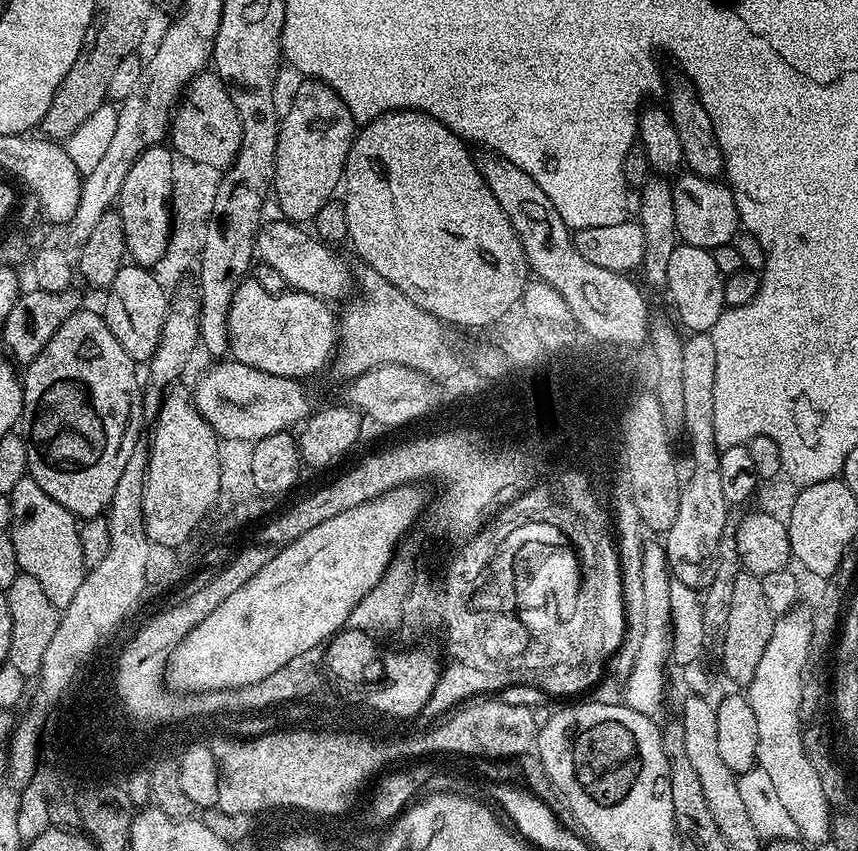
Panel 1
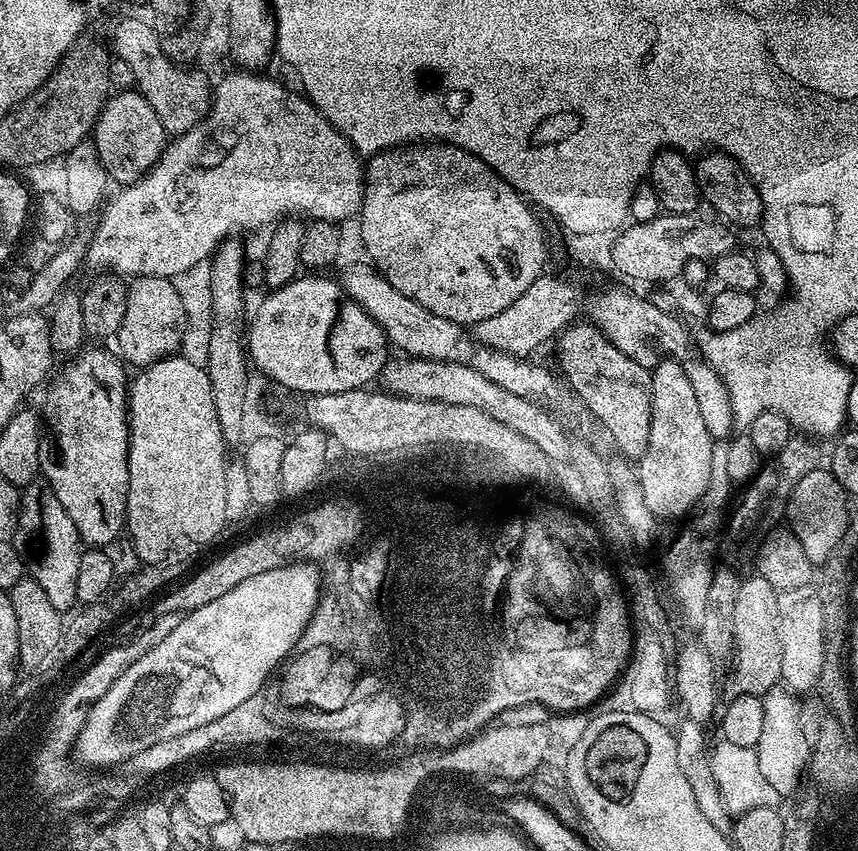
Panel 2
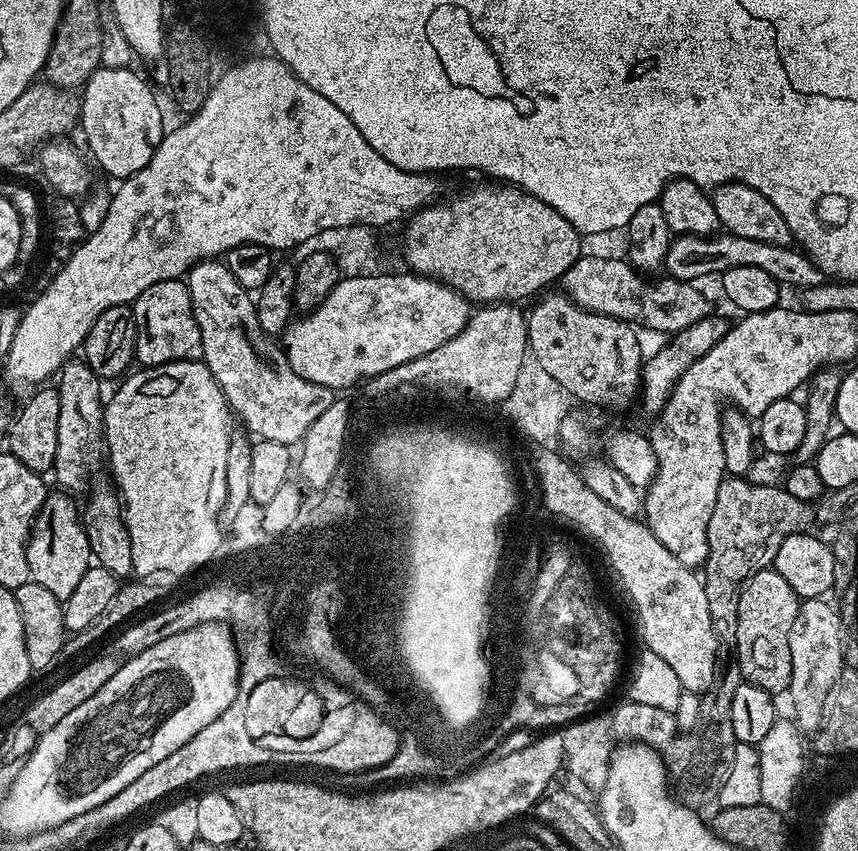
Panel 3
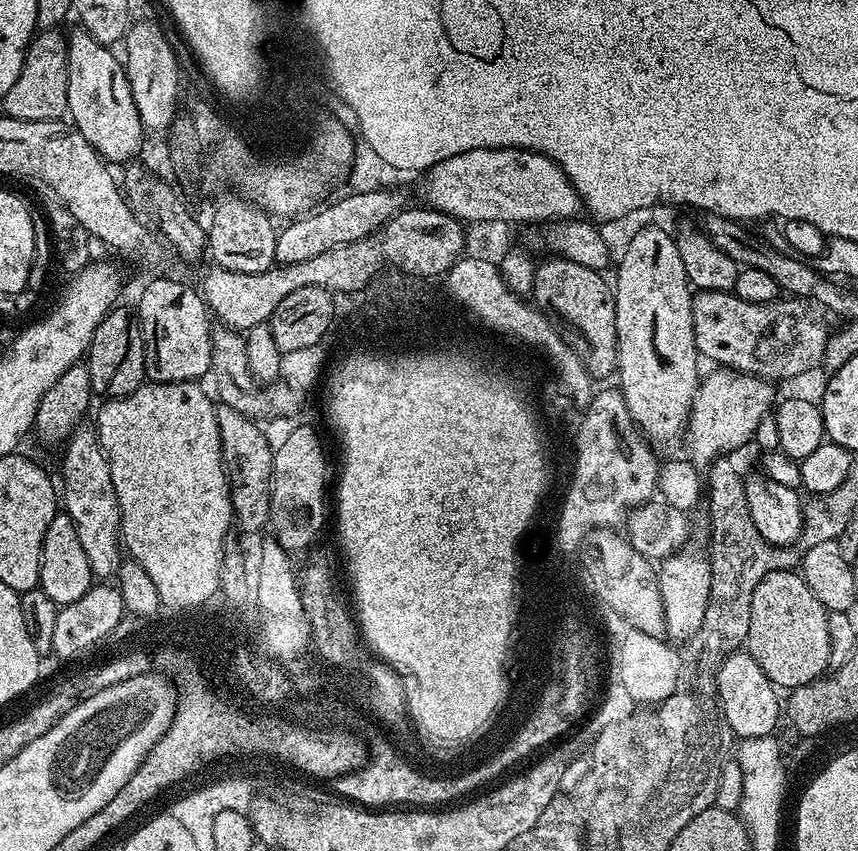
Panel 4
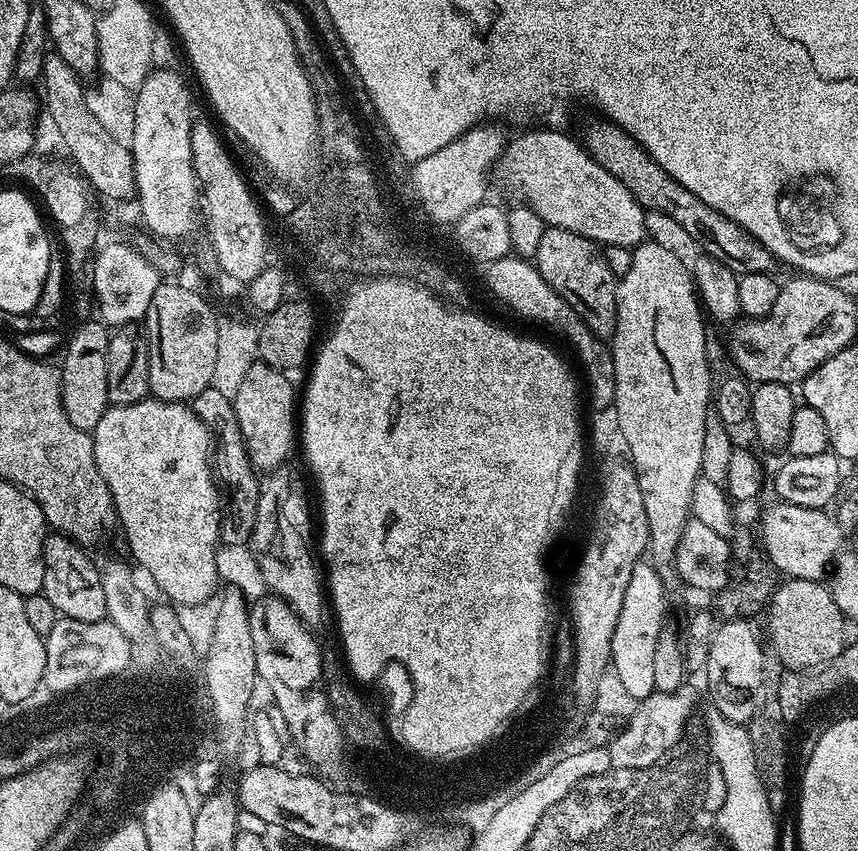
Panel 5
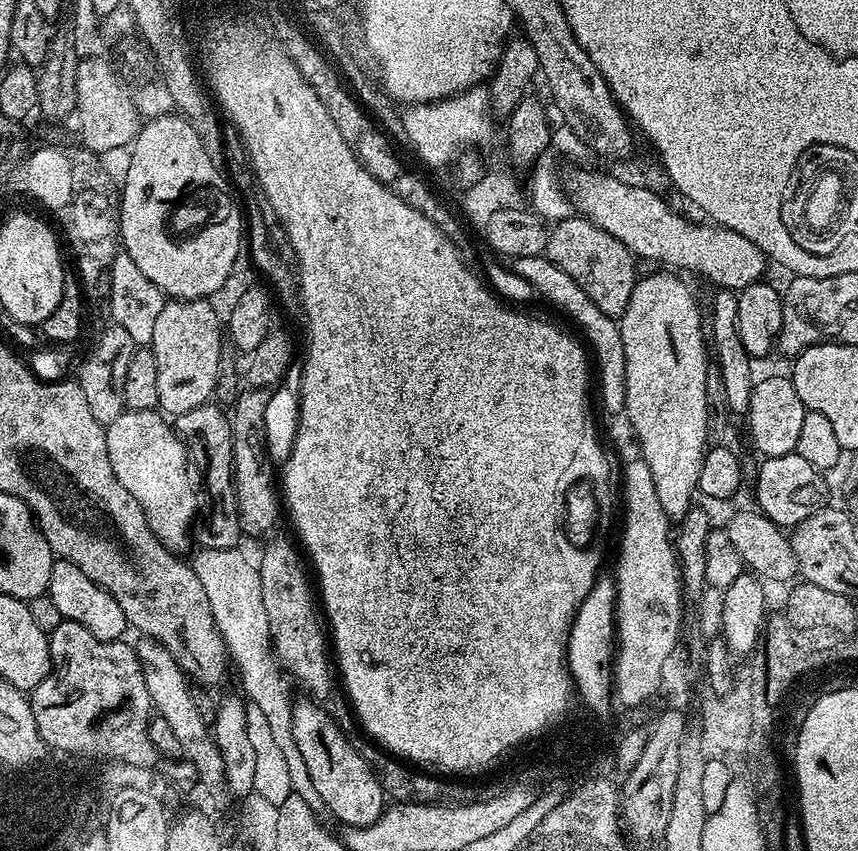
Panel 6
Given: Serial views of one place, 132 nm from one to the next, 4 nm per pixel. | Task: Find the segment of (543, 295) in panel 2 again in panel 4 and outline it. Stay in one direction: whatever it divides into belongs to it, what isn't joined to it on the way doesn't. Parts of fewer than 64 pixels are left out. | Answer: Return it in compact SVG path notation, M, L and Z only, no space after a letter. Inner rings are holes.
M697 291L692 297L697 353L702 354L705 361L713 360L713 365L760 376L763 380L792 380L811 368L819 369L824 359L830 328L811 310L799 298L746 302L738 298L735 291Z

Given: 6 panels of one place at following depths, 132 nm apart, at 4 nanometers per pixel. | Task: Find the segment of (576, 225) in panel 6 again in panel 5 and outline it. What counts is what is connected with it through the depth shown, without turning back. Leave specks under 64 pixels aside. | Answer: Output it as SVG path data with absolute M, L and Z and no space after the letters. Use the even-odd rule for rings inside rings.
M545 227L541 242L534 257L537 270L550 282L570 306L590 326L590 330L601 338L611 338L616 332L616 285L618 277L610 270L601 245L582 238L570 230Z

